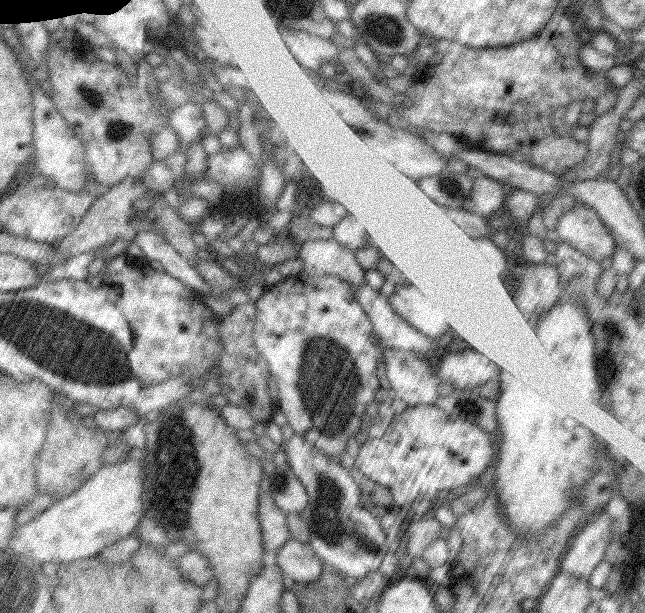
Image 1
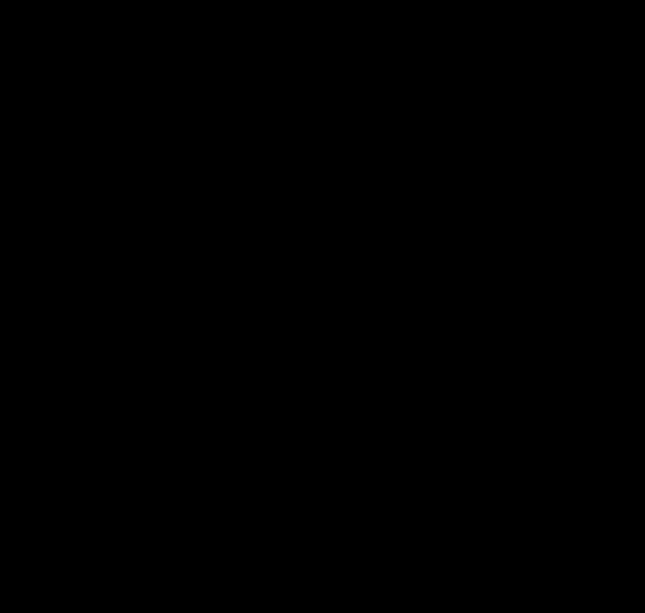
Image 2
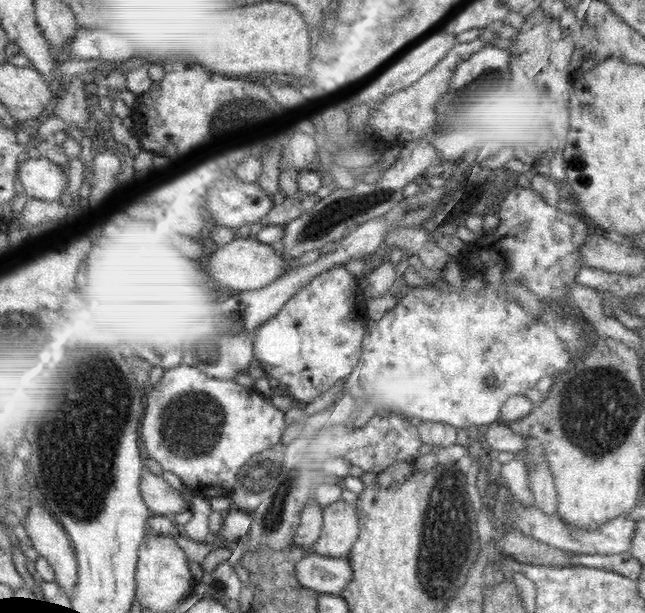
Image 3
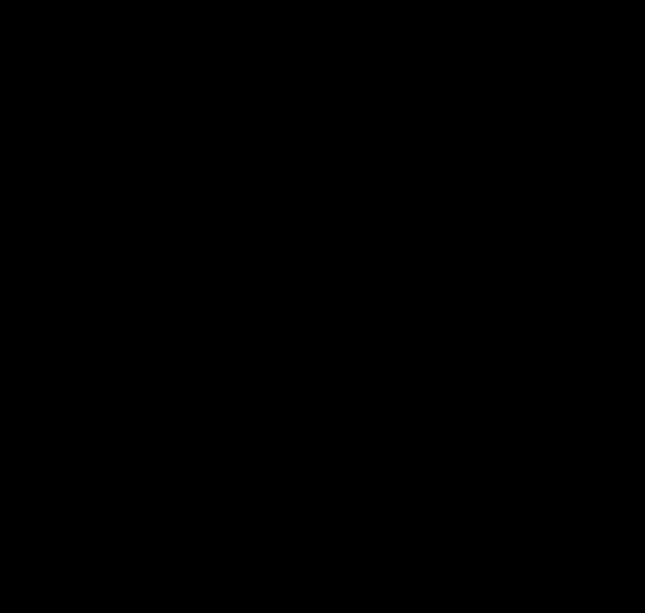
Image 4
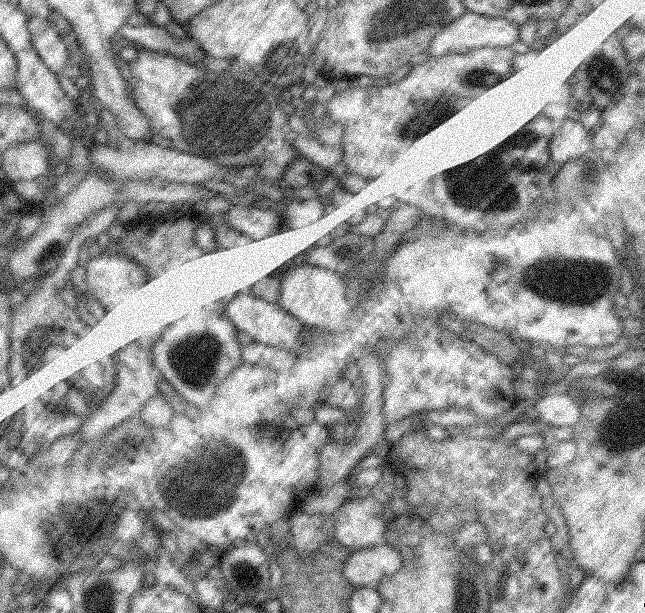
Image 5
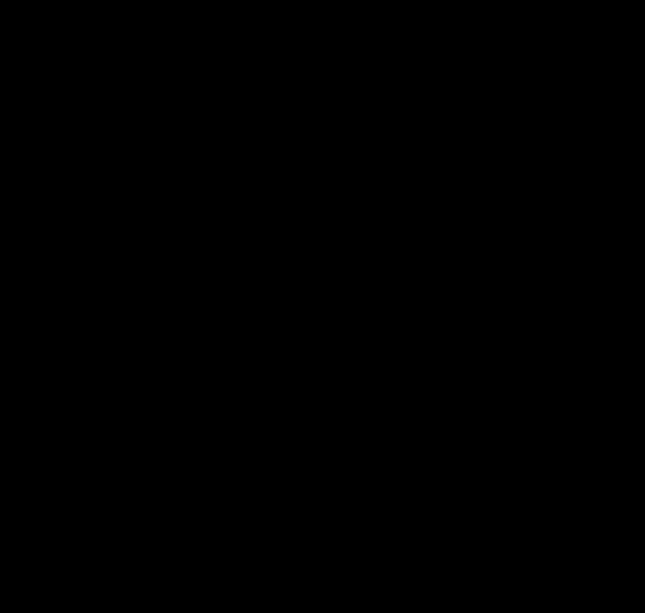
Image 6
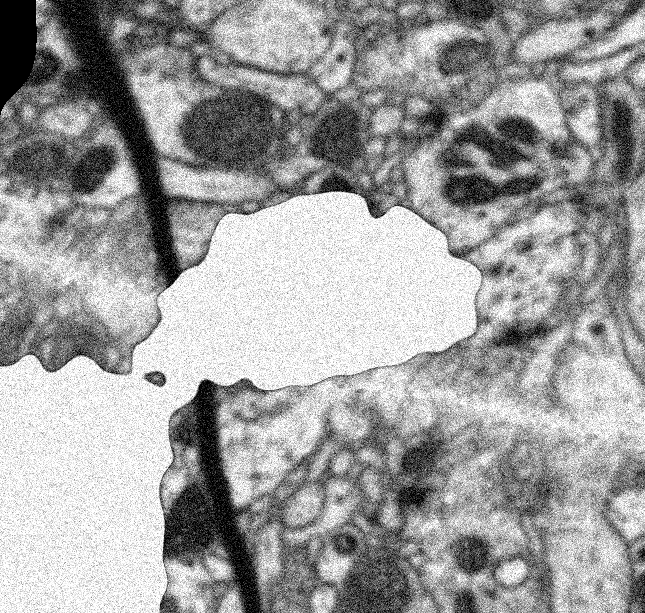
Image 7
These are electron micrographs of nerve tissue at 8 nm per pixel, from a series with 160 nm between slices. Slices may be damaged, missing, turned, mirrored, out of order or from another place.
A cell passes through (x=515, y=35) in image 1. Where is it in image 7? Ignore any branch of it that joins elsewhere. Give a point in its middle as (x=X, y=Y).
(x=277, y=31)

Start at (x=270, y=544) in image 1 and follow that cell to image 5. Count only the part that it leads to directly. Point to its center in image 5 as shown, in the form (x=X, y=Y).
(x=359, y=524)

